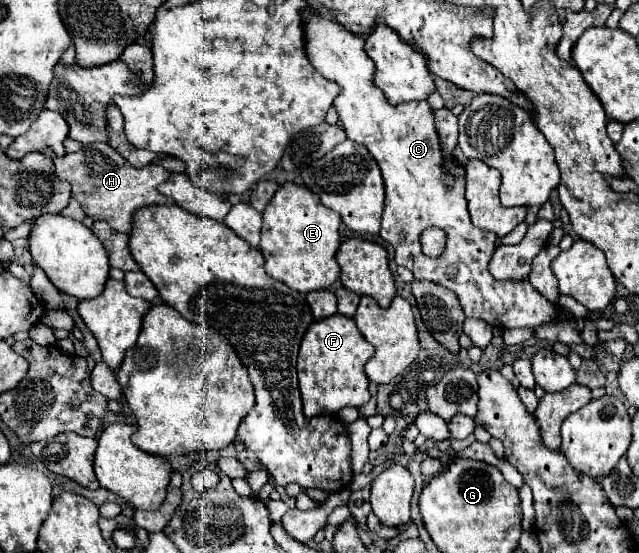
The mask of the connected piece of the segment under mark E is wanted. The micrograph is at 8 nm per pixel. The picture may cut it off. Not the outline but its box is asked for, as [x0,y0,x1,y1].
[262,183,342,293]

